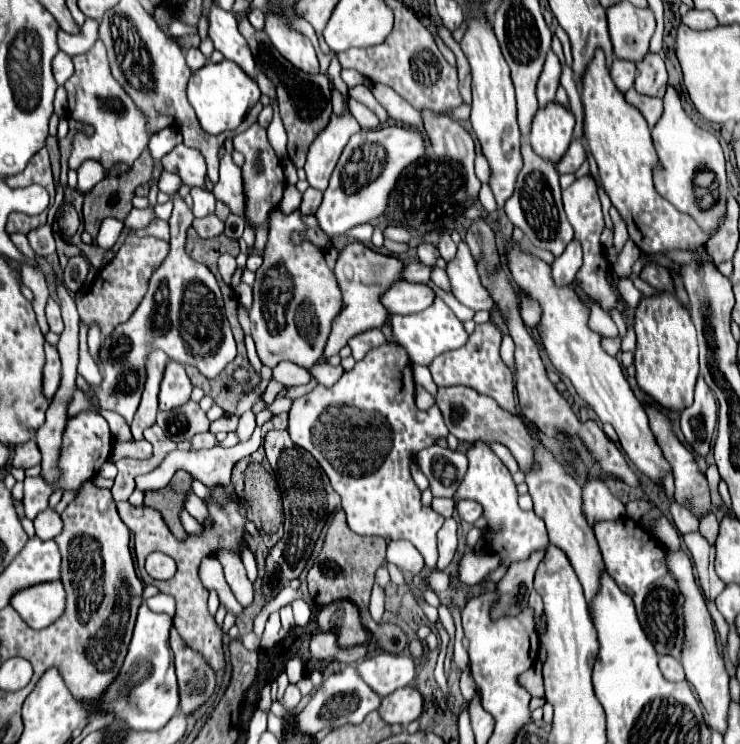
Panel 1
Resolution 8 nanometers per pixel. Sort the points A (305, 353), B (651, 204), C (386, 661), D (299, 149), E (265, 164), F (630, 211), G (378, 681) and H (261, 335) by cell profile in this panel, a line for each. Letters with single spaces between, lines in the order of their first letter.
A H
B F
C G
D
E

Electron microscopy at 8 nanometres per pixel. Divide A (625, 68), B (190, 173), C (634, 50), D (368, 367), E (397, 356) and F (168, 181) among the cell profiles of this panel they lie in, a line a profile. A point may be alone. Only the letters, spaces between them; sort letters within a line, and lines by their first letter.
A
B
C
D E
F

